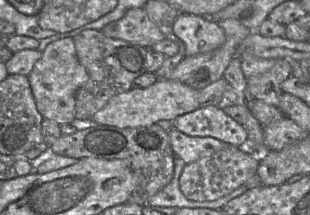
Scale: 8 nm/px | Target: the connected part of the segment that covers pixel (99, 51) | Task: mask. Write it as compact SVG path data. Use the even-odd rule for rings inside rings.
M85 29L73 37L79 62L89 78L78 89L75 97L75 119L92 120L94 114L108 101L132 88L135 78L148 71L149 49L143 46L107 37L97 29Z

